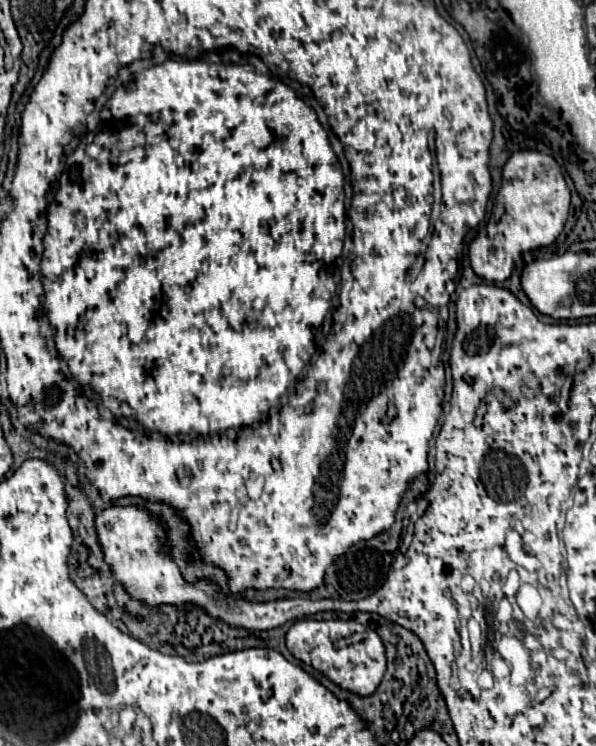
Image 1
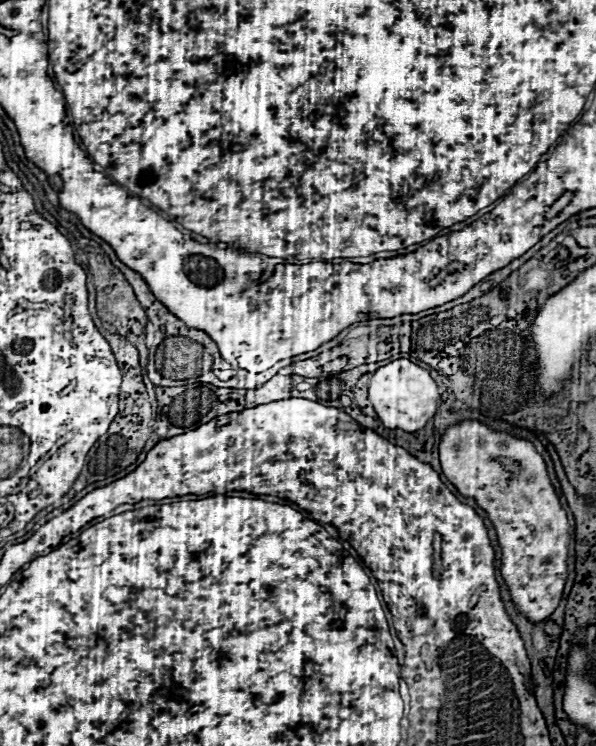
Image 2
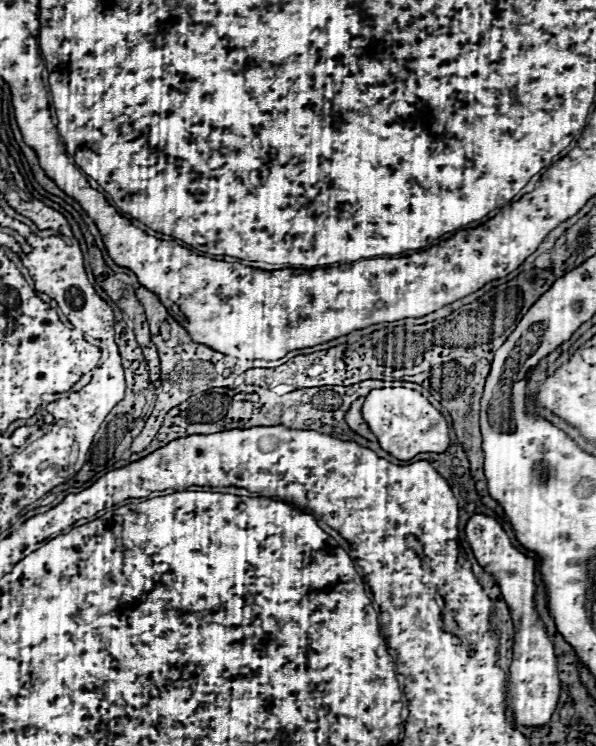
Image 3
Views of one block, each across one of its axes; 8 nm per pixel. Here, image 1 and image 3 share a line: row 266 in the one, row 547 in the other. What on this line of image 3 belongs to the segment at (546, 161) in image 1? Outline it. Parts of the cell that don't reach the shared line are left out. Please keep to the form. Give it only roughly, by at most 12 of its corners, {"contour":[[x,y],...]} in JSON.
{"contour":[[476,514],[466,538],[514,620],[510,712],[544,726],[558,704],[552,642],[534,610],[536,562]]}

